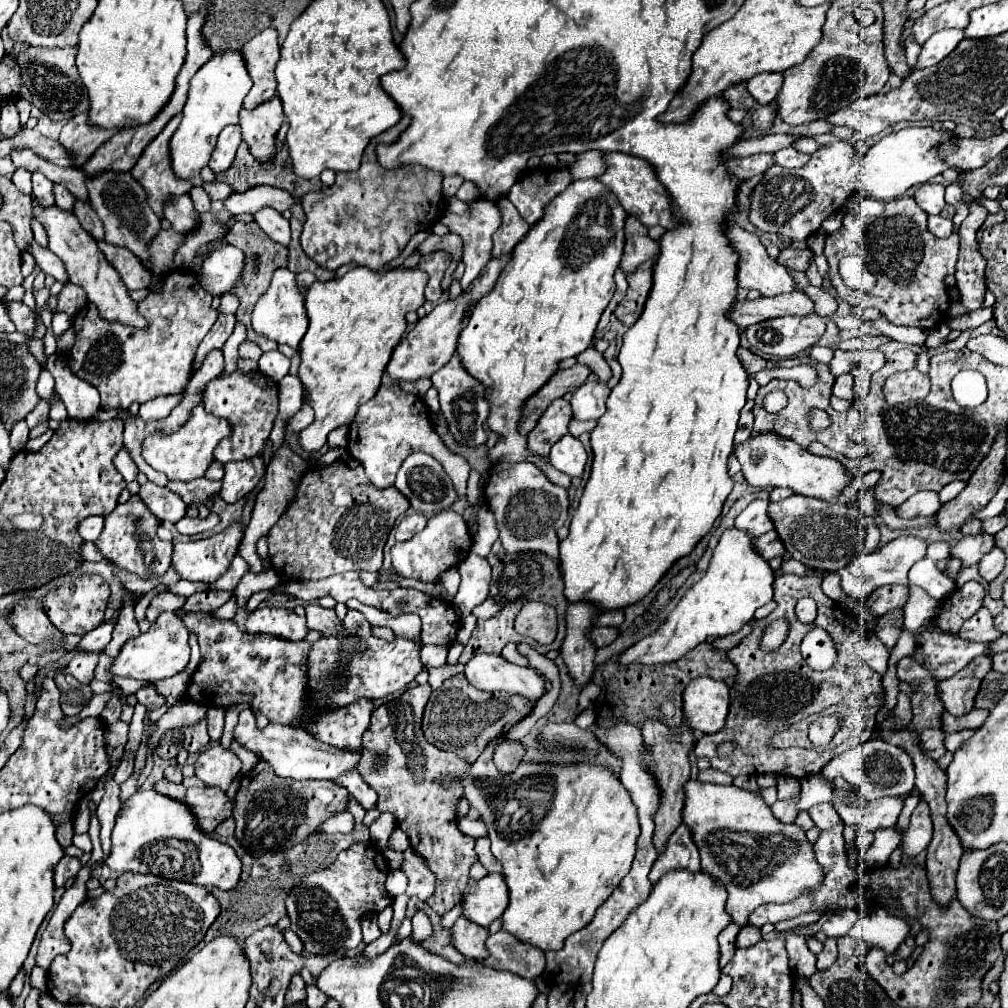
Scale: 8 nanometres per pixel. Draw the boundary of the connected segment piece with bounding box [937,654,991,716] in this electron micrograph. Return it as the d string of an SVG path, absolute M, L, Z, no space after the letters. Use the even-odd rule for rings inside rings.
M981 654L973 658L963 670L939 682L937 694L939 694L939 700L943 702L943 708L953 716L963 716L971 712L981 680L985 678L989 670L991 670L991 656Z

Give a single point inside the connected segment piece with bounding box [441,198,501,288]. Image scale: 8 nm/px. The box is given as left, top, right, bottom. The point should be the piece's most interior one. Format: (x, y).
(476, 226)

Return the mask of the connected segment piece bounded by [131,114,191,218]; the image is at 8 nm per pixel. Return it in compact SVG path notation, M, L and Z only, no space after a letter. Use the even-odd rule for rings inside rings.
M181 114L175 116L165 130L147 146L141 154L137 164L131 168L131 176L143 186L147 194L147 204L151 210L163 218L163 206L173 198L187 194L191 188L187 182L179 182L171 174L171 160L169 160L169 140L181 122Z

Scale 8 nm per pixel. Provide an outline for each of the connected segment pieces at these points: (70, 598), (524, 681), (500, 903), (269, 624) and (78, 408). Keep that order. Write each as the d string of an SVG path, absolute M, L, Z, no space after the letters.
M85 574L85 576L79 576L71 584L49 590L47 596L43 598L43 610L49 614L53 626L59 628L63 634L83 636L103 624L103 614L105 614L109 596L111 596L109 584L99 574Z
M475 654L465 664L465 676L477 690L505 690L535 700L545 694L541 674L533 668L515 666L497 654Z
M489 874L475 882L463 898L463 918L479 926L489 926L493 920L501 918L507 908L507 886L501 874Z
M257 608L247 616L247 634L269 634L283 640L303 640L307 634L305 616L297 616L289 608Z
M47 358L47 370L55 378L55 390L59 392L63 404L67 406L69 418L73 420L91 418L99 410L99 392L91 384L75 378L75 374L67 370L67 366L55 362L57 358Z

